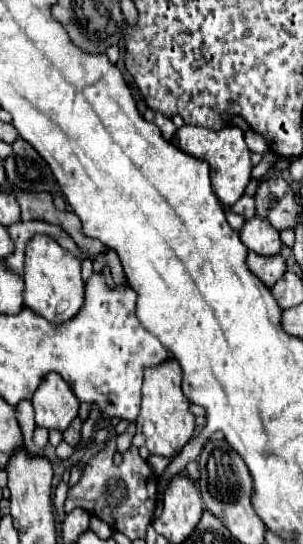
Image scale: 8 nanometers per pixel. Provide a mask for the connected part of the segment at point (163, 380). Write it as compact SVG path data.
M166 360L156 368L146 368L146 380L142 386L142 404L140 414L136 418L136 434L132 444L146 446L150 454L172 458L176 456L184 444L192 438L194 432L194 414L188 410L190 402L186 400L182 388L182 368L178 368L176 360Z

